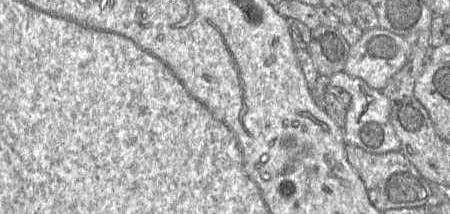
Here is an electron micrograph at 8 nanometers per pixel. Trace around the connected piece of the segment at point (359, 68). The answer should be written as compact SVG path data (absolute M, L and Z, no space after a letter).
M377 27L363 32L361 38L349 48L343 72L365 81L371 88L382 90L389 79L406 63L409 47L405 37Z

